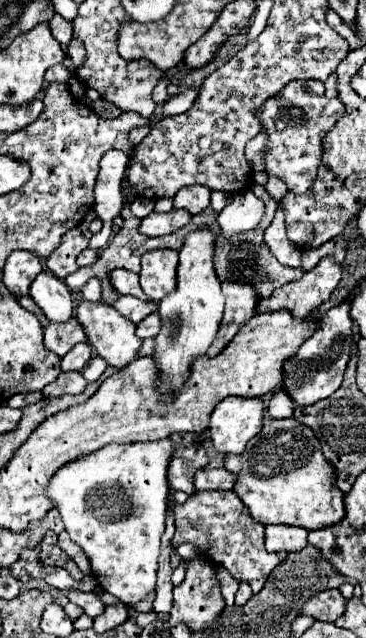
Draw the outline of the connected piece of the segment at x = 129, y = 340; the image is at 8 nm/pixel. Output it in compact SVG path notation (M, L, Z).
M81 302L77 308L77 320L85 328L85 334L89 338L89 344L95 348L95 352L115 368L125 368L129 362L133 362L139 356L141 338L135 334L135 324L127 318L123 318L113 306L105 302Z

